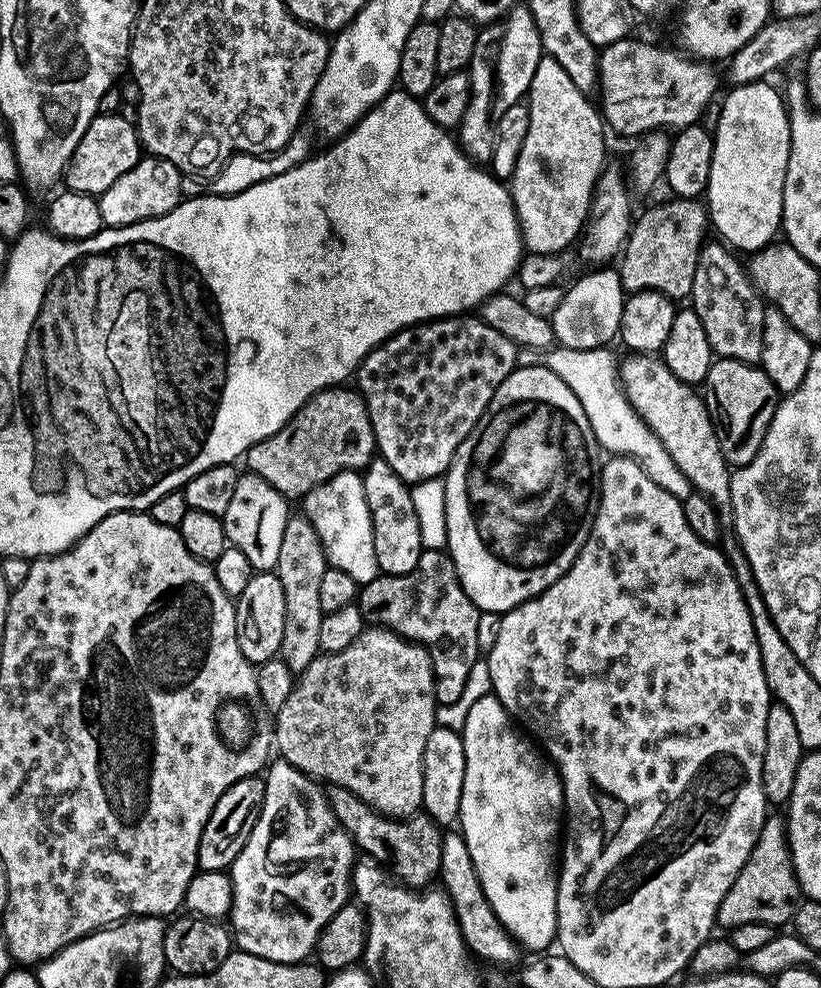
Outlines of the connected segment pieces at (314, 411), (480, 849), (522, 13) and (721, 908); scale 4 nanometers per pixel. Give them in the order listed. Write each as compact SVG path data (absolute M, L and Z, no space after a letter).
M337 386L315 392L282 430L250 446L246 453L246 468L258 478L266 478L285 500L295 502L340 472L367 468L376 455L376 439L366 402L355 387Z
M489 694L480 698L470 708L469 714L466 715L462 735L464 737L464 749L466 750L466 778L462 782L462 802L460 803L458 828L463 835L466 846L470 850L470 858L476 867L480 885L490 902L490 906L494 910L494 914L502 922L504 929L511 934L517 945L521 949L529 948L532 954L547 953L551 949L548 947L553 947L556 944L556 927L558 926L558 910L556 909L558 906L558 890L556 889L558 849L562 844L562 821L566 816L564 811L564 787L560 781L560 773L557 772L556 765L548 759L547 755L517 727L495 694Z
M517 2L502 20L481 27L476 34L474 58L466 69L470 78L470 106L458 129L458 143L470 159L481 165L487 165L492 156L492 143L496 140L496 127L500 124L504 112L508 112L516 103L523 101L532 85L534 70L538 70L540 57L545 55L544 47L534 26L534 14L523 2Z
M765 815L764 825L755 846L750 850L742 870L734 878L730 890L726 890L718 906L716 922L721 929L724 927L725 930L731 930L738 926L746 926L746 922L787 925L801 902L802 893L792 865L786 820L783 815L772 815Z

